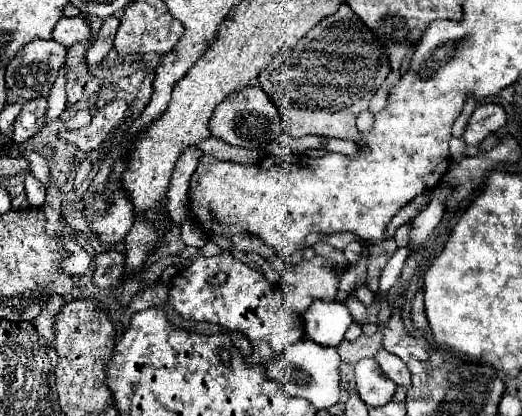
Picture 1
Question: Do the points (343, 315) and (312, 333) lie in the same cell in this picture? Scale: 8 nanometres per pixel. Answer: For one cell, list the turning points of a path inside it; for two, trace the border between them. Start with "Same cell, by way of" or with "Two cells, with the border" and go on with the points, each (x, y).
Same cell, by way of (314, 335)

